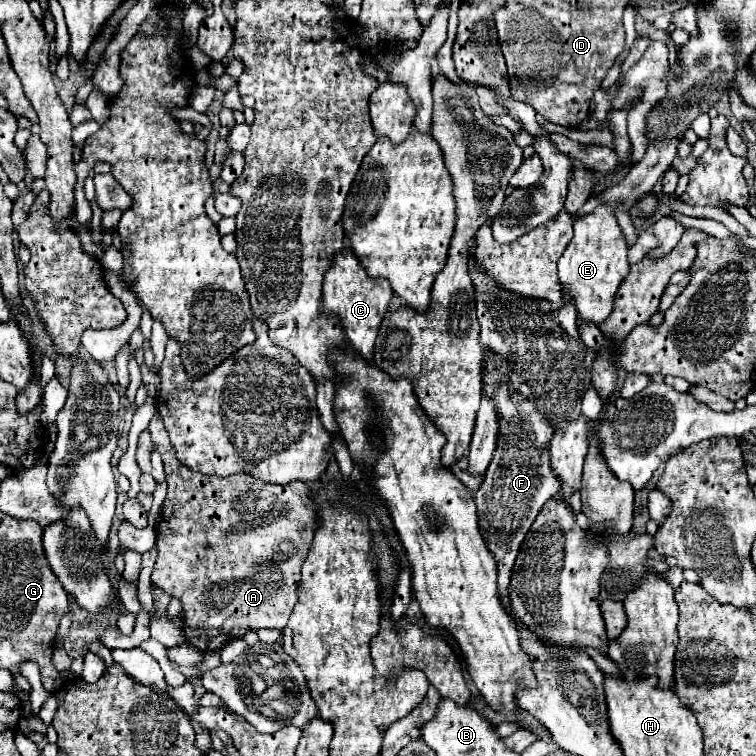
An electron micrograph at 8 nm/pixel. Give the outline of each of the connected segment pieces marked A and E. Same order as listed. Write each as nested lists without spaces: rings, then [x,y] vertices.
[[[160,415],[150,421],[148,431],[154,447],[162,455],[168,483],[162,515],[156,521],[158,557],[152,571],[152,581],[182,603],[182,623],[188,645],[206,653],[222,649],[228,641],[244,637],[248,631],[264,627],[284,629],[298,601],[296,591],[300,587],[300,569],[320,525],[320,509],[314,503],[310,485],[302,481],[270,485],[244,473],[230,477],[198,475],[178,463]]]
[[[598,207],[594,213],[586,215],[586,219],[578,219],[574,223],[574,237],[558,261],[562,303],[572,303],[582,321],[600,325],[612,313],[618,285],[622,283],[622,279],[626,279],[630,271],[626,253],[626,239],[610,207]]]

